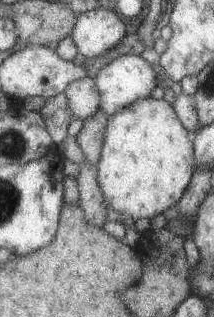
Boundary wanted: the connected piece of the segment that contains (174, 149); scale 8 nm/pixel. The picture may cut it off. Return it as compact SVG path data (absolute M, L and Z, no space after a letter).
M152 97L135 100L106 119L102 148L96 163L96 180L109 208L131 217L150 220L168 207L175 206L190 182L194 170L192 141L177 117L172 105Z

